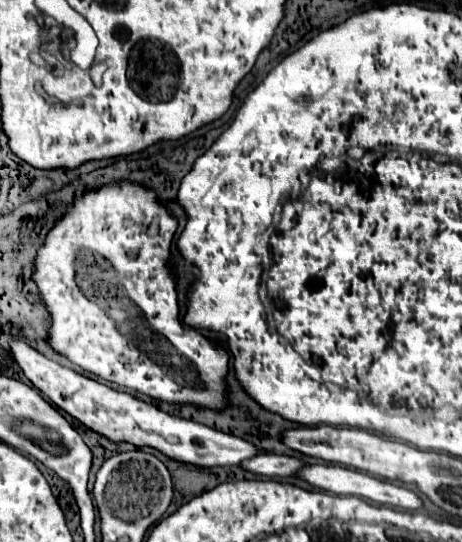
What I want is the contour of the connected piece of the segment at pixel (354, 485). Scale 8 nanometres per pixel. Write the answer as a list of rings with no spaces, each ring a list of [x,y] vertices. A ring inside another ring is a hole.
[[[311,464],[299,472],[299,478],[303,478],[305,482],[309,482],[311,486],[315,486],[323,492],[333,492],[333,494],[343,494],[343,496],[347,496],[347,494],[361,496],[361,498],[369,498],[369,500],[385,504],[385,506],[395,506],[395,508],[403,508],[403,510],[419,510],[423,506],[421,498],[415,492],[411,492],[409,488],[379,480],[375,476],[369,476],[365,472],[353,470],[347,466],[339,466],[339,464]]]

